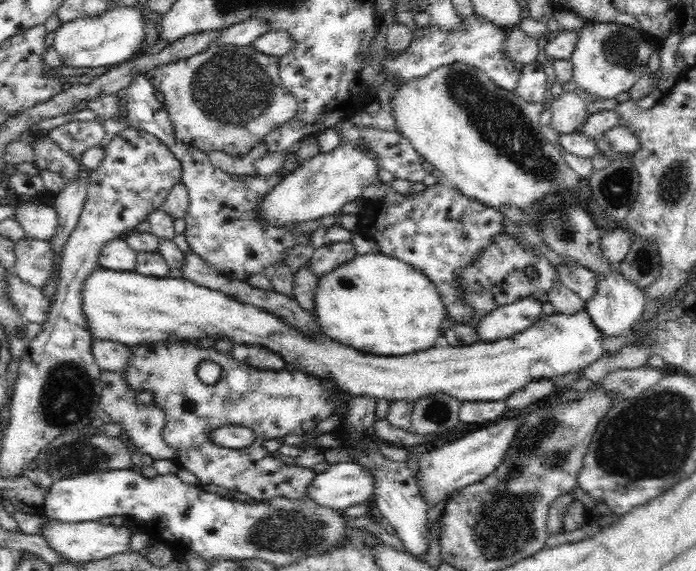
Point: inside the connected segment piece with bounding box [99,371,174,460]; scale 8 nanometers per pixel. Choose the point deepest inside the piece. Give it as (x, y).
(143, 424)

